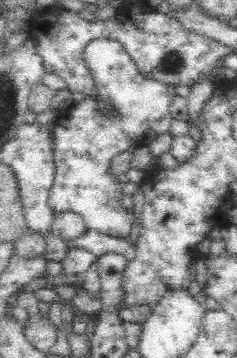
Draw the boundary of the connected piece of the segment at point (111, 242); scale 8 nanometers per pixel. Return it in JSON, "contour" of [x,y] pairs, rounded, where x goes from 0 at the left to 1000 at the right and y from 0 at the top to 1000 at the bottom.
{"contour":[[[367,640],[346,656],[274,676],[291,693],[359,696],[405,718],[447,707],[519,707],[544,732],[570,721],[570,687],[540,668],[477,665],[401,640]]]}

